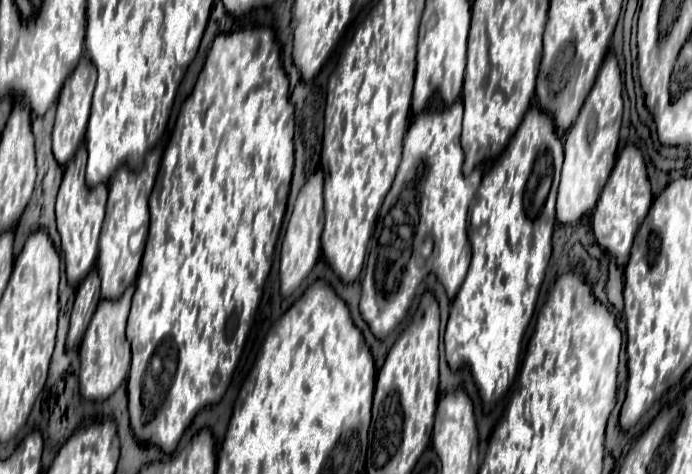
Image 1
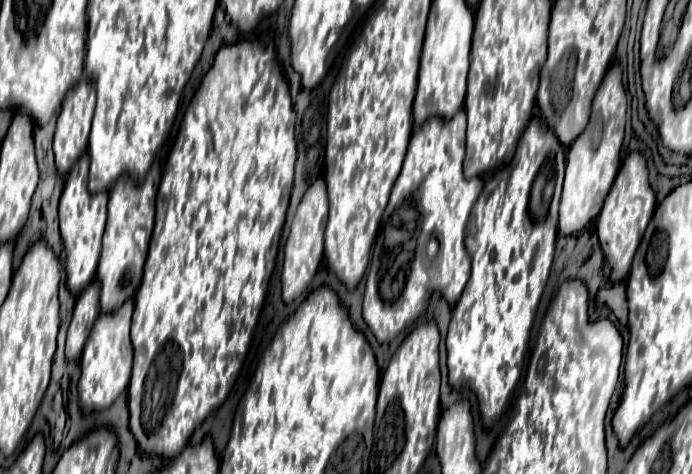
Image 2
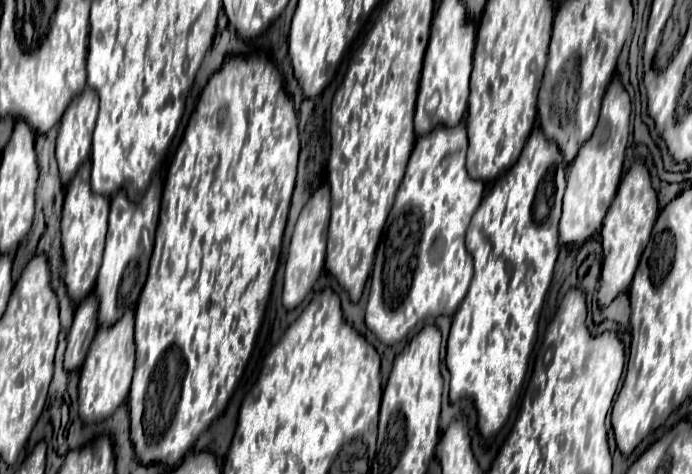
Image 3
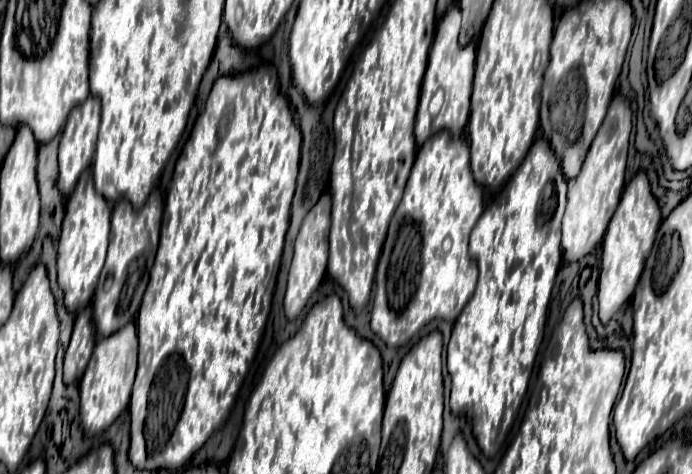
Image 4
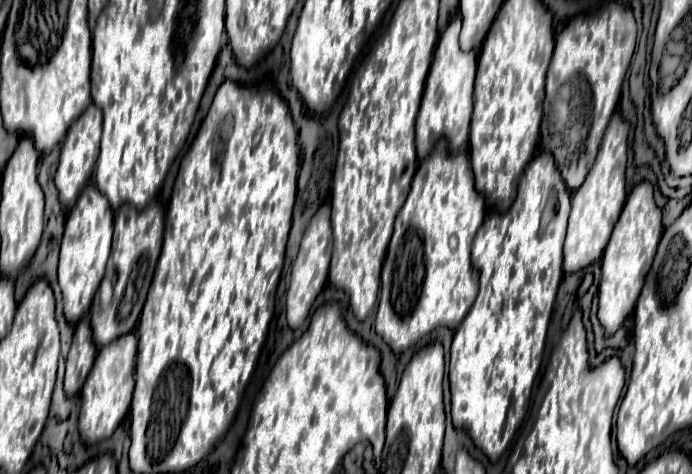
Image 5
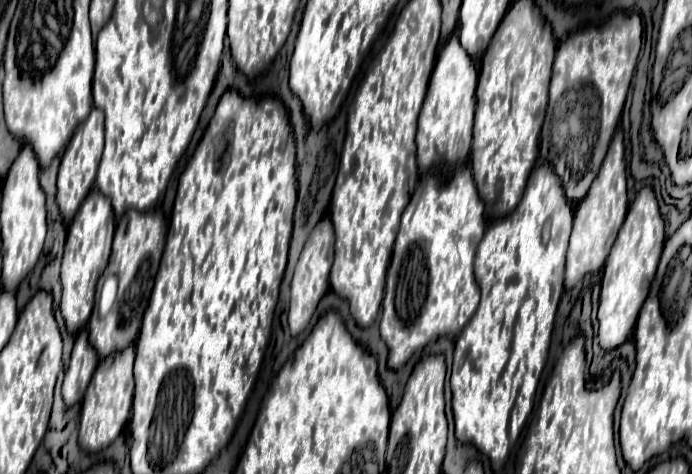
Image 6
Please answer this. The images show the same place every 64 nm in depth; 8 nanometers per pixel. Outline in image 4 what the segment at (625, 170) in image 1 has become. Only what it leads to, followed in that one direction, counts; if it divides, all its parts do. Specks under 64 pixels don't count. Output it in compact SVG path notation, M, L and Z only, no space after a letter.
M644 172L636 174L630 184L626 186L622 200L612 216L608 232L602 242L602 268L600 268L600 282L598 282L598 300L600 300L600 320L608 324L614 314L618 314L630 300L644 270L648 252L656 240L656 232L660 226L660 208L656 198L650 192L650 182Z

